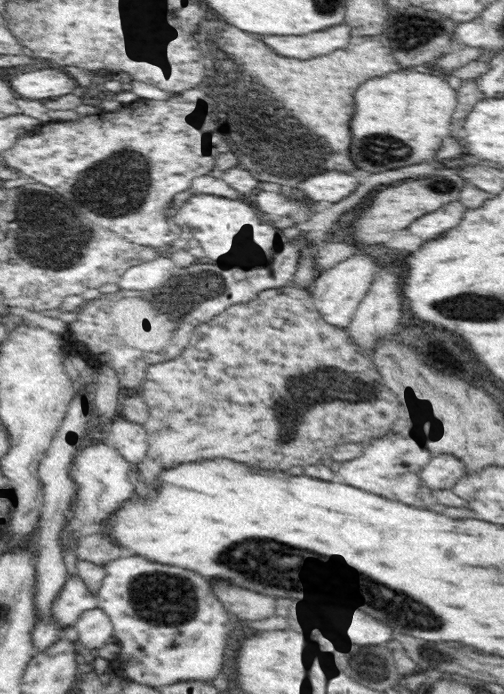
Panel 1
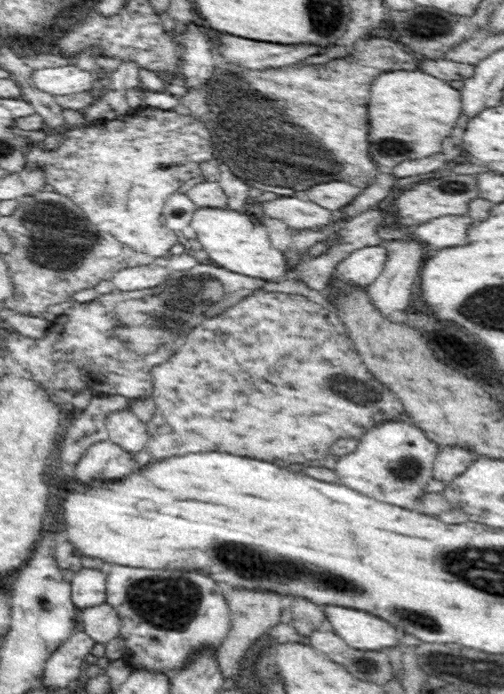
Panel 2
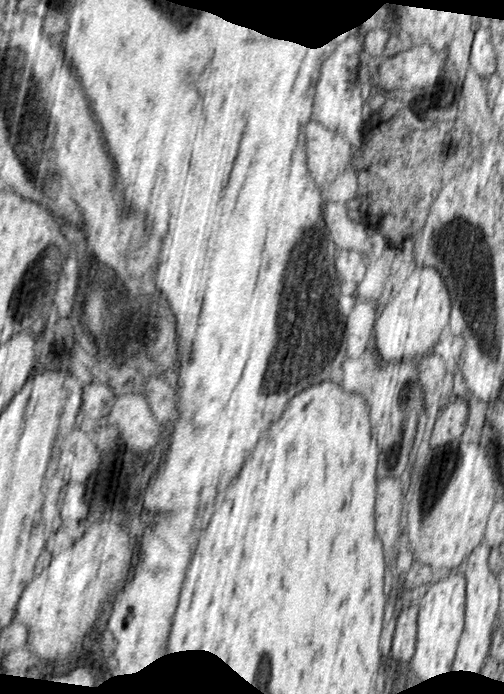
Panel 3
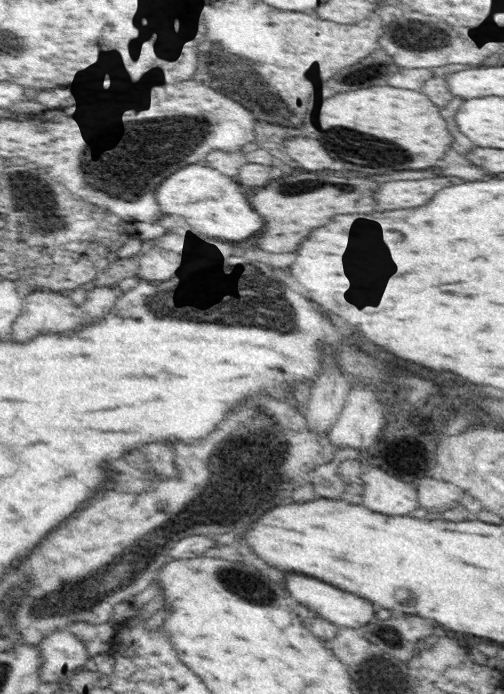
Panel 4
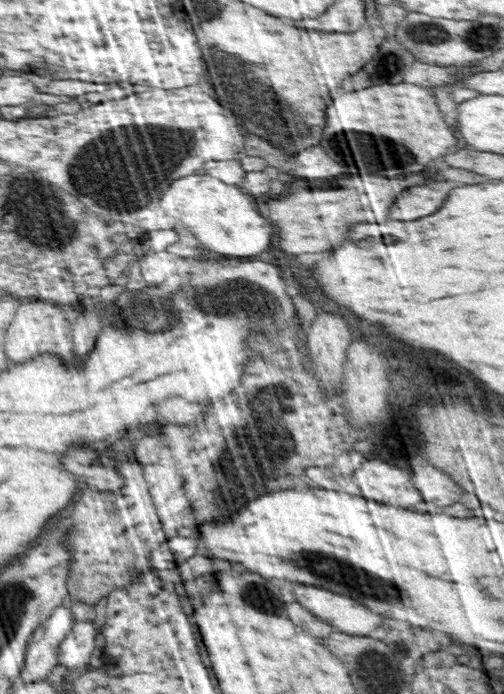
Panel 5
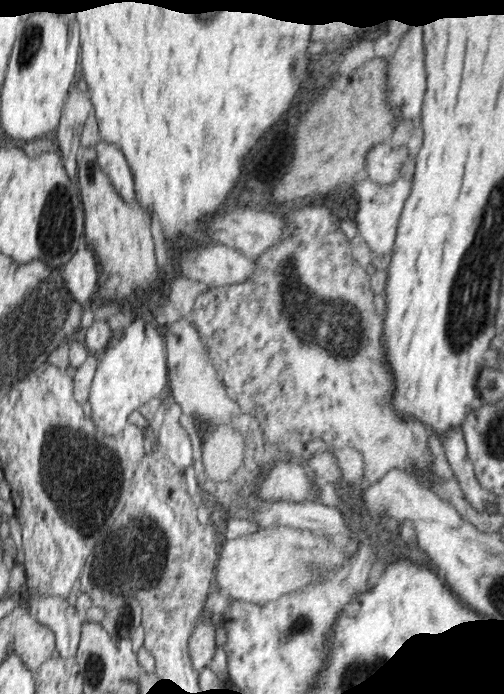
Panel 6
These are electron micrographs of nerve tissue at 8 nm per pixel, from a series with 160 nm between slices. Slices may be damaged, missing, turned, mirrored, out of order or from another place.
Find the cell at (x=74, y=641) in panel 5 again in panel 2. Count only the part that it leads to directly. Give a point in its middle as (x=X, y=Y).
(x=102, y=624)

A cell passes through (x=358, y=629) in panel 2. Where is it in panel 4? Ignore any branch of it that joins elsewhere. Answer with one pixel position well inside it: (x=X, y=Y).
(x=343, y=608)

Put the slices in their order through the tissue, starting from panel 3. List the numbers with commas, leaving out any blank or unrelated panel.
3, 4, 5, 6, 1, 2

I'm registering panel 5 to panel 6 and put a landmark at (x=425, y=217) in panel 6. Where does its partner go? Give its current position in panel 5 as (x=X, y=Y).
(x=382, y=520)

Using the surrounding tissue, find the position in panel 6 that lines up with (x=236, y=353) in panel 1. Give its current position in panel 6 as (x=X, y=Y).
(x=258, y=363)

